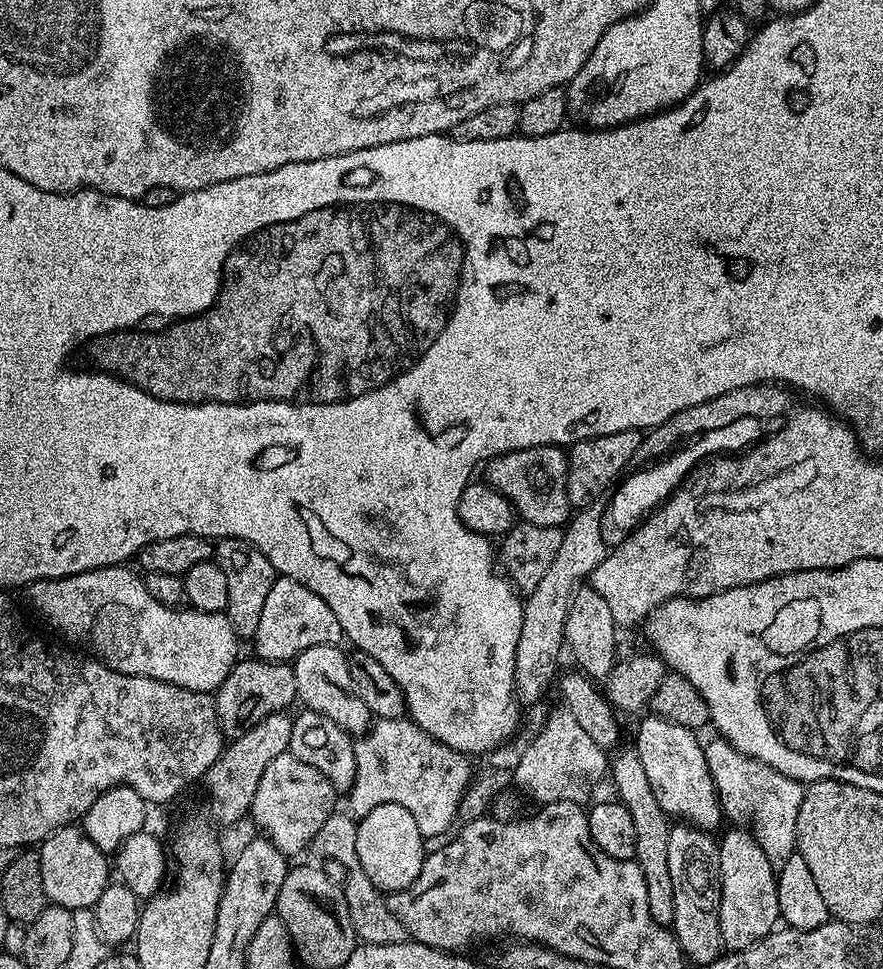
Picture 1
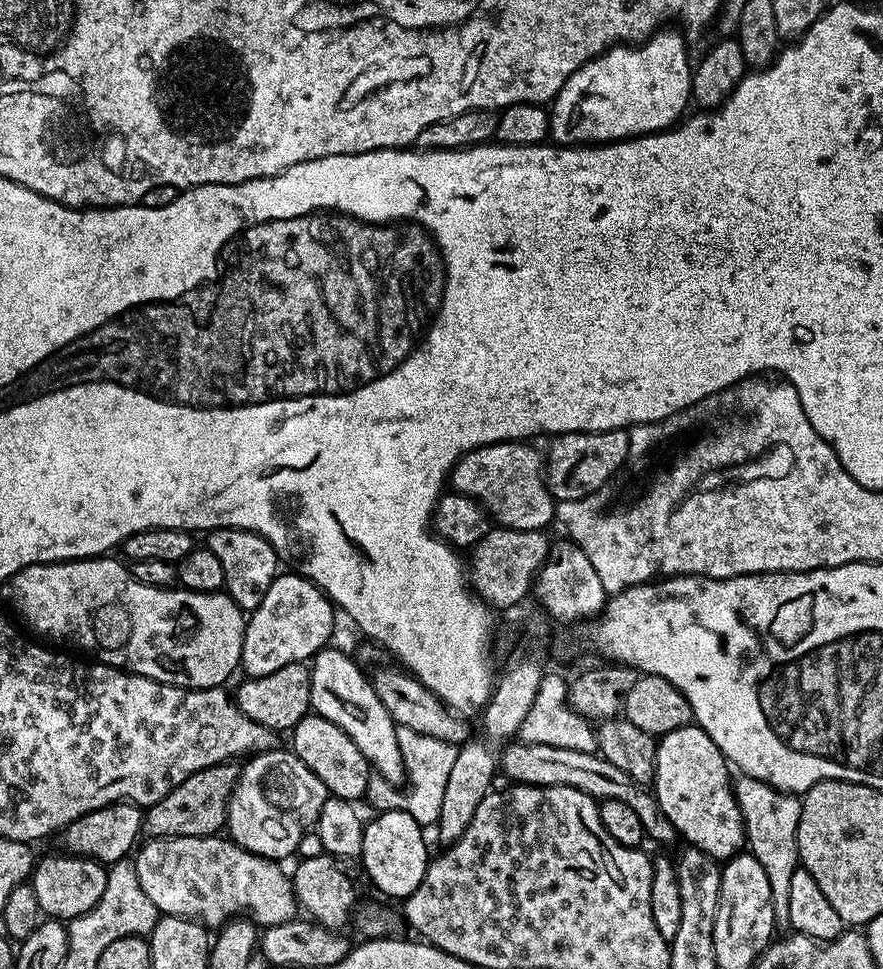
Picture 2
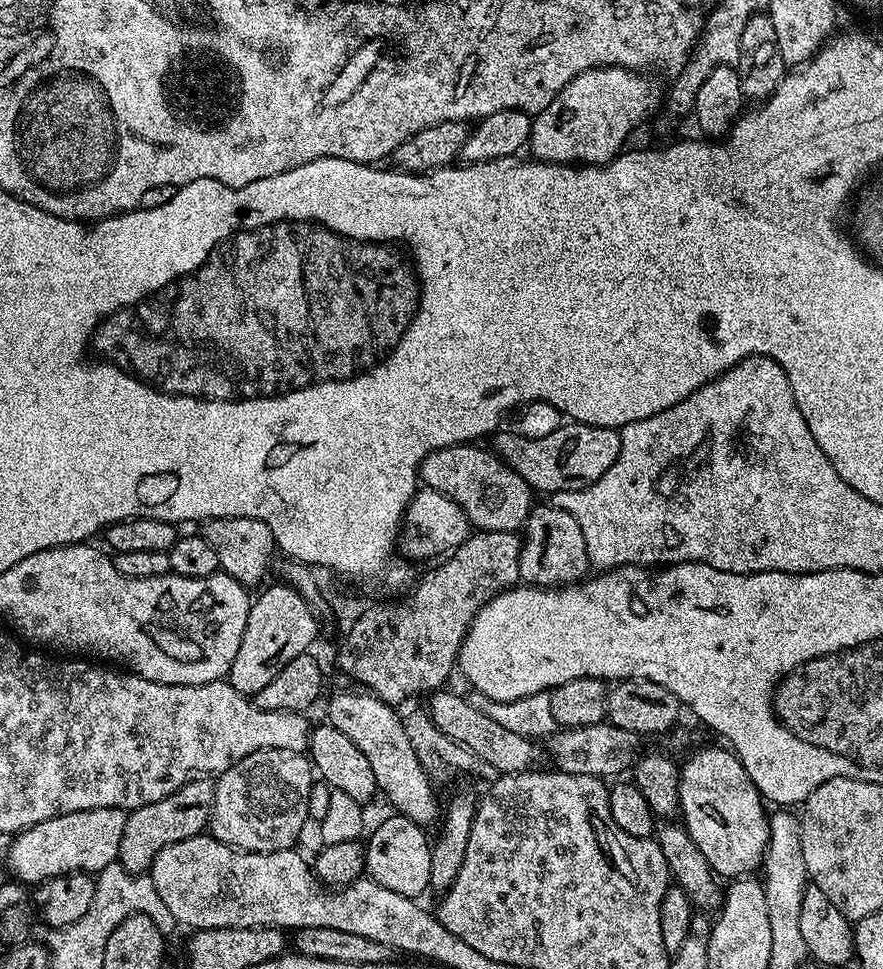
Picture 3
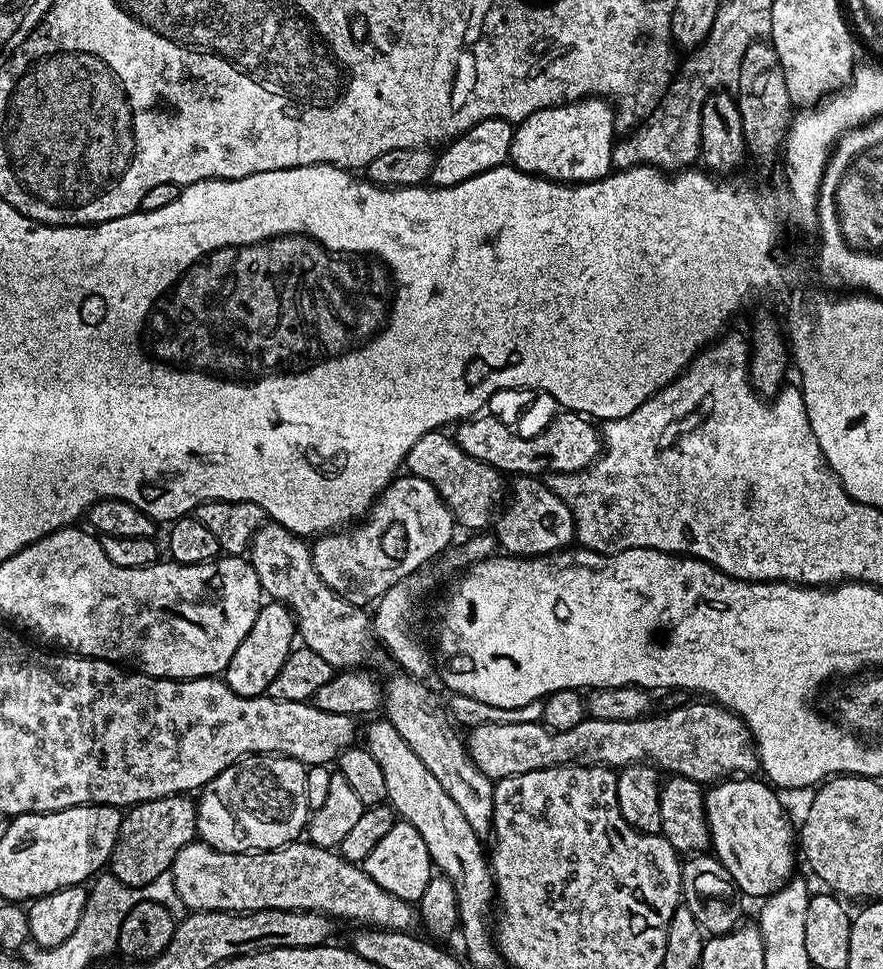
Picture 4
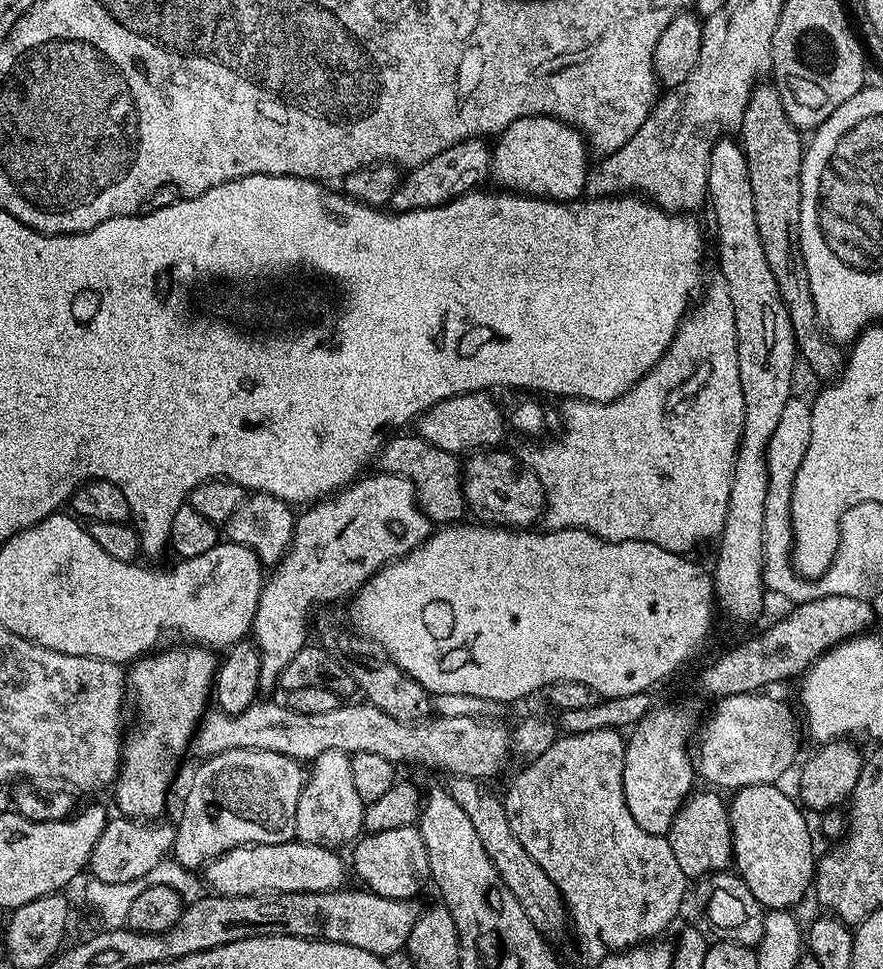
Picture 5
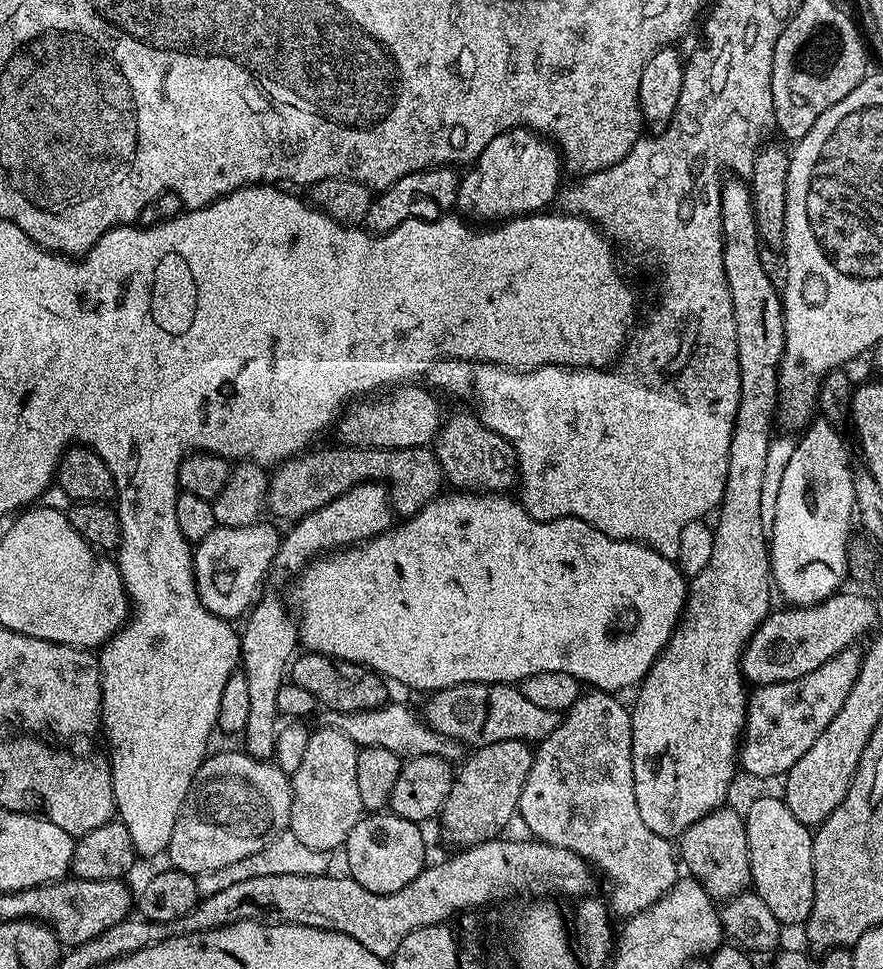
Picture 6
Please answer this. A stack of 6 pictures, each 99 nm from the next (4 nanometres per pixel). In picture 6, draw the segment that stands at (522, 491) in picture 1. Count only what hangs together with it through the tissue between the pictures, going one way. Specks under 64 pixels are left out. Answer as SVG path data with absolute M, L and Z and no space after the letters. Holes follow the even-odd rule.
M335 446L321 452L308 450L284 461L271 473L268 481L269 513L287 522L301 520L306 514L334 502L346 490L359 484L379 482L388 489L395 515L400 518L417 516L427 504L441 495L446 481L435 451L422 448L354 448Z

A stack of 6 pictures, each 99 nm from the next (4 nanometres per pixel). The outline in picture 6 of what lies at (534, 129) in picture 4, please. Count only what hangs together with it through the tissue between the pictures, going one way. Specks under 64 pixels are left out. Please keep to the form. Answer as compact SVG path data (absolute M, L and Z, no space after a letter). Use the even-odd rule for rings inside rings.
M511 128L494 138L494 142L490 142L490 146L486 146L486 150L482 150L478 159L461 175L456 208L476 222L503 222L513 216L535 214L545 207L544 200L555 201L562 187L560 172L560 149L551 139L538 132L529 132L527 128Z

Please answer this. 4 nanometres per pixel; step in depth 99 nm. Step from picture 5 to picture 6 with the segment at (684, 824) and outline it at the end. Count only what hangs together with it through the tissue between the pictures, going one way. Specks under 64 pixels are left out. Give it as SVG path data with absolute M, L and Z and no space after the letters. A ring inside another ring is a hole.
M731 806L715 808L686 829L678 838L678 856L683 867L684 864L688 867L687 875L698 881L713 901L733 900L738 894L749 891L752 875L746 826L743 815Z

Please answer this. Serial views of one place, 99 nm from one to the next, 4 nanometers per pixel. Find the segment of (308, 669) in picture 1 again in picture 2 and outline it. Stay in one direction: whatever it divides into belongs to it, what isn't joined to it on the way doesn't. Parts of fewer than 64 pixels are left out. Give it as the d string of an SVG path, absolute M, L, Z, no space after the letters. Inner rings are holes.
M329 646L320 649L310 661L312 673L310 674L310 702L312 703L311 711L315 715L326 718L330 722L334 722L334 726L338 726L342 730L346 730L346 734L350 734L350 742L354 742L354 746L358 746L358 750L362 750L362 754L367 758L375 775L386 778L386 782L400 786L405 783L404 763L402 762L402 750L398 750L398 734L396 733L397 725L390 718L390 710L386 710L386 706L382 706L382 702L378 699L378 694L374 694L372 689L372 681L364 672L343 652L340 648Z

